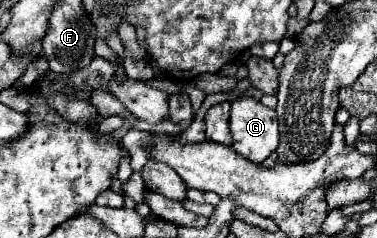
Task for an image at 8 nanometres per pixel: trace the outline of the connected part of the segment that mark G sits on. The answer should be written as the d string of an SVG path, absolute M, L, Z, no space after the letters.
M250 96L232 102L230 110L232 148L250 162L264 162L278 148L276 112Z

